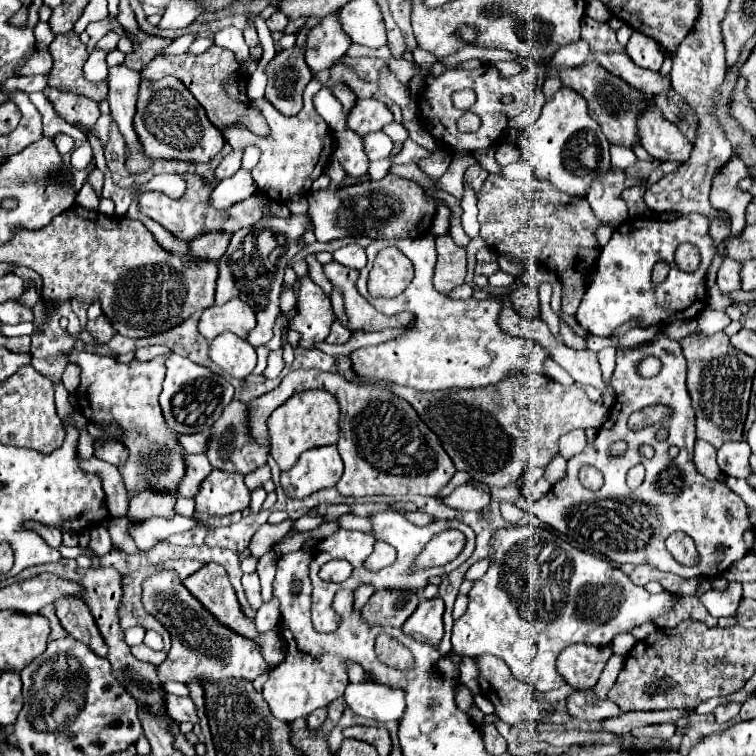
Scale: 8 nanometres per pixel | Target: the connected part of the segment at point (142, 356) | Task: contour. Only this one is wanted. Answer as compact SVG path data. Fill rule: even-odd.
M152 345L152 347L142 347L136 351L136 359L138 361L152 361L158 355L166 355L170 349L162 347L162 345Z

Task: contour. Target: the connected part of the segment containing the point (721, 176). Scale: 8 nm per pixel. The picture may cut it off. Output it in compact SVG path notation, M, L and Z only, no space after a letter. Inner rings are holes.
M732 157L732 161L724 165L724 171L720 171L716 175L716 181L712 183L710 201L716 209L722 209L730 215L730 235L732 237L738 237L744 231L746 227L744 211L748 207L748 201L752 199L746 191L738 189L738 181L744 177L748 177L748 167L744 165L742 159Z

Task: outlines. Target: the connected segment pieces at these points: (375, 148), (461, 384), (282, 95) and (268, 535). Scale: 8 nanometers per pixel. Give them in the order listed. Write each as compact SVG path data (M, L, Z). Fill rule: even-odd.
M374 131L362 137L364 143L364 153L368 155L370 161L378 161L378 159L386 159L392 153L392 139L388 135L384 135L382 131Z
M420 237L420 239L396 239L396 241L372 241L366 247L368 263L360 271L360 277L356 281L358 293L374 305L380 313L398 313L398 311L412 311L416 313L414 327L410 333L376 345L376 347L364 347L356 349L350 359L352 367L358 375L372 375L380 379L390 379L398 385L406 385L418 391L442 391L442 389L476 389L486 387L502 381L504 377L512 373L532 373L532 375L546 375L544 361L550 357L550 353L532 339L518 339L508 337L502 333L502 329L496 325L496 313L500 313L498 301L454 301L446 295L438 293L432 285L432 267L436 265L436 245L434 237ZM384 247L398 247L416 267L416 275L410 283L410 287L400 293L394 299L374 299L370 297L366 289L368 271L372 269L372 261L378 251Z
M310 17L306 21L306 27L298 33L296 45L292 49L284 49L282 53L278 53L268 65L266 99L272 101L272 105L282 115L290 117L302 109L302 91L312 79L312 71L304 61L306 37L308 29L312 29L318 23L320 17Z
M290 519L286 523L278 523L278 525L270 525L270 523L262 525L254 533L254 537L250 541L250 547L248 547L250 553L252 553L252 557L262 557L262 555L270 553L272 547L274 547L274 543L278 543L288 533L290 525L292 525Z

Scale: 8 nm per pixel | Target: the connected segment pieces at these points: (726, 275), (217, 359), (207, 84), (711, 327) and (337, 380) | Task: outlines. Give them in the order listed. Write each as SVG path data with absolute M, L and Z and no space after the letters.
M724 261L718 269L718 287L724 293L732 293L740 289L740 263L738 261Z
M228 331L210 341L210 359L236 379L246 379L256 367L254 347Z
M212 45L206 53L202 55L190 55L190 53L184 53L184 55L162 55L162 57L156 57L148 63L148 67L144 67L144 71L140 73L142 77L148 77L148 79L160 79L160 77L166 77L166 75L174 75L174 77L180 77L180 81L184 85L188 85L188 89L192 91L192 95L198 99L198 103L206 109L208 113L208 119L210 123L224 131L226 127L234 125L234 123L240 123L244 125L246 129L250 129L254 135L260 135L260 137L266 137L270 133L270 127L266 123L266 119L262 117L260 109L256 109L254 105L250 103L242 103L242 101L234 101L226 95L222 83L230 77L236 77L236 79L244 79L244 73L242 73L242 67L240 63L236 61L234 53L224 49L224 47L218 47L218 45Z
M708 307L698 317L700 333L718 333L718 331L724 331L724 327L728 323L730 323L730 317L724 311L712 311Z
M294 369L292 373L288 373L282 379L282 383L274 391L264 393L264 395L260 395L254 401L248 403L248 427L250 427L250 435L256 439L256 443L270 449L270 433L268 433L268 427L266 427L266 421L276 407L280 407L294 393L300 393L300 391L306 391L306 389L322 389L322 387L328 389L340 401L340 409L342 409L338 451L342 453L346 469L344 469L342 479L336 483L336 489L338 489L340 495L346 495L346 497L432 495L434 497L454 477L456 467L454 467L452 459L446 455L446 451L442 449L440 439L436 437L434 431L428 429L428 425L418 417L418 413L414 411L414 407L408 401L400 399L390 389L352 383L338 373L324 373L324 371L318 371L318 369Z

